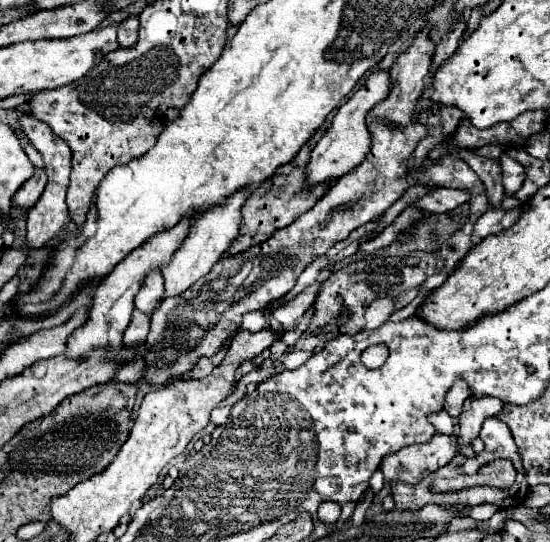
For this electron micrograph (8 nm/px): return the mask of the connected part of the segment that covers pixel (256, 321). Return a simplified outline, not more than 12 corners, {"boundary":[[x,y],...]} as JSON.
{"boundary":[[248,312],[242,330],[258,332],[268,324],[268,316],[262,312]]}

